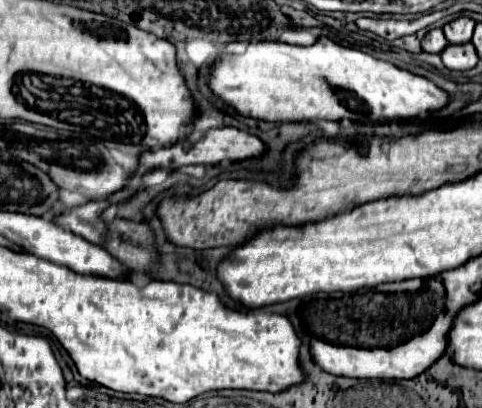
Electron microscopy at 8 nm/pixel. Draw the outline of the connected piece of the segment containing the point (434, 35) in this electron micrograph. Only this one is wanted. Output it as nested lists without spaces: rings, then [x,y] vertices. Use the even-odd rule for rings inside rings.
[[[430,29],[422,41],[422,49],[428,53],[440,53],[448,45],[442,29]]]

